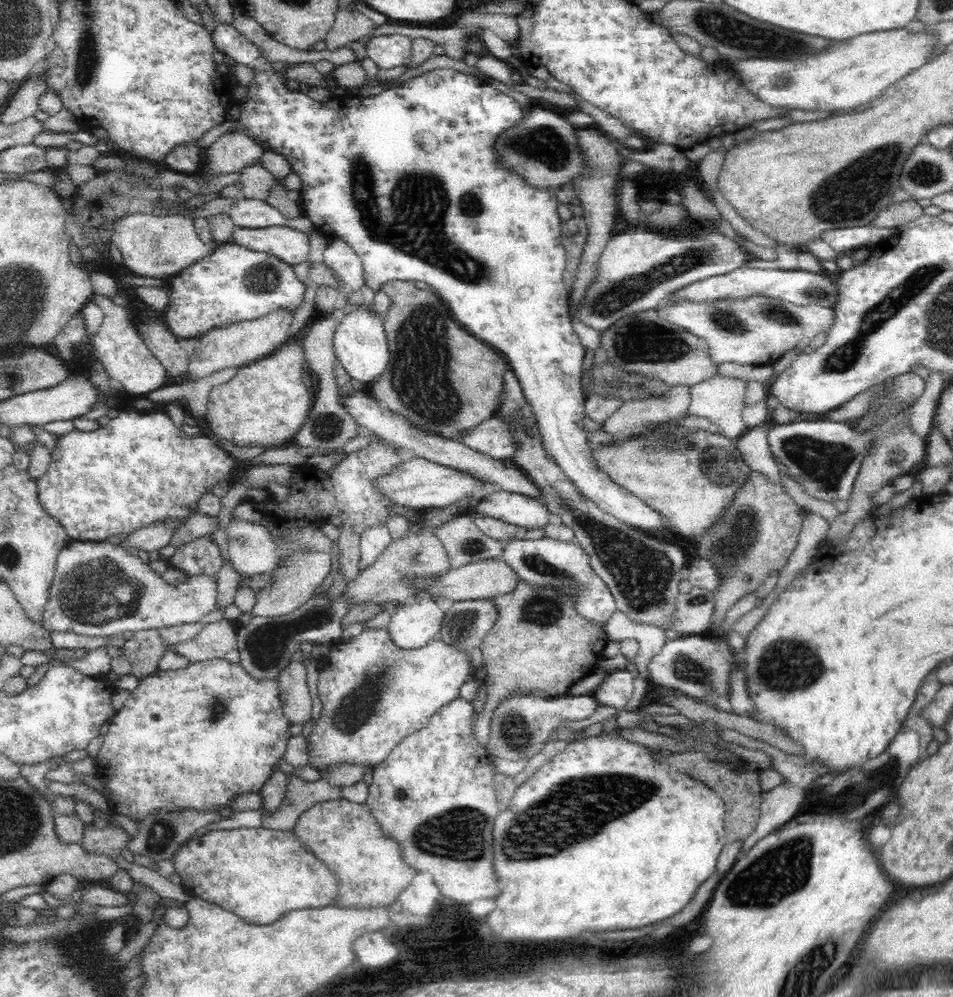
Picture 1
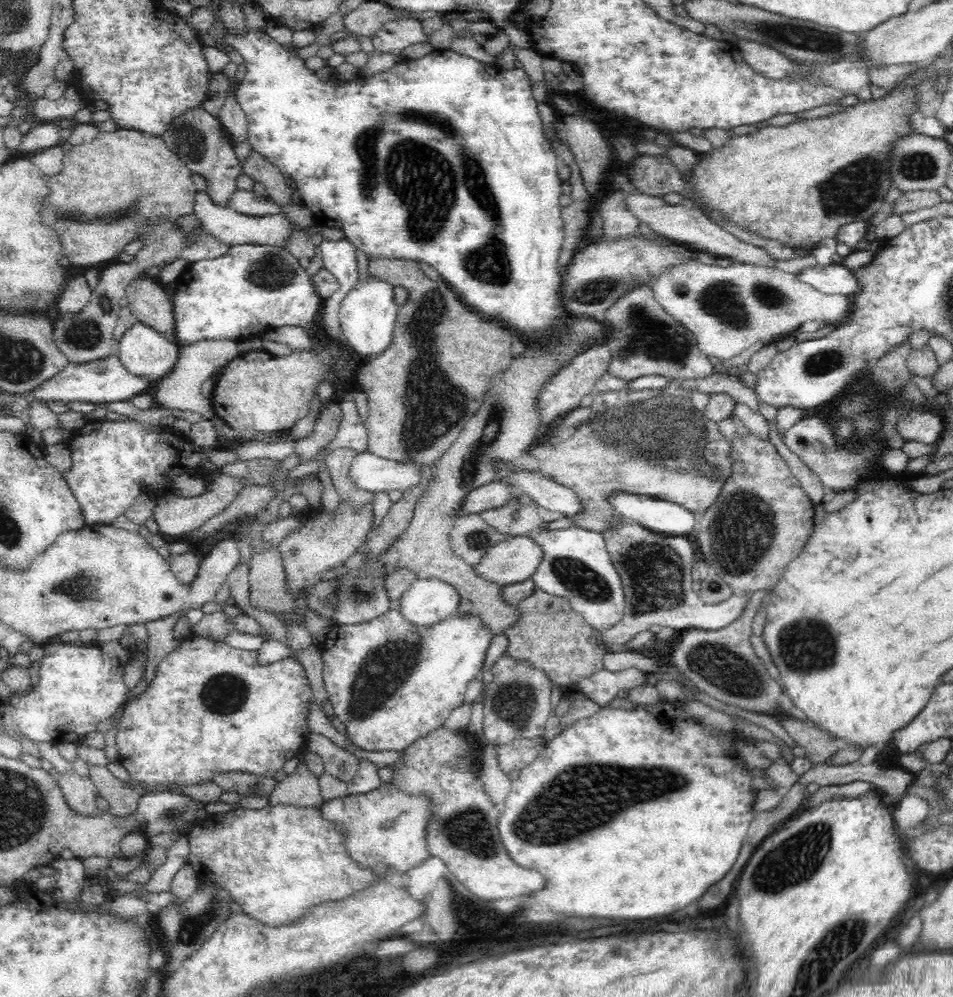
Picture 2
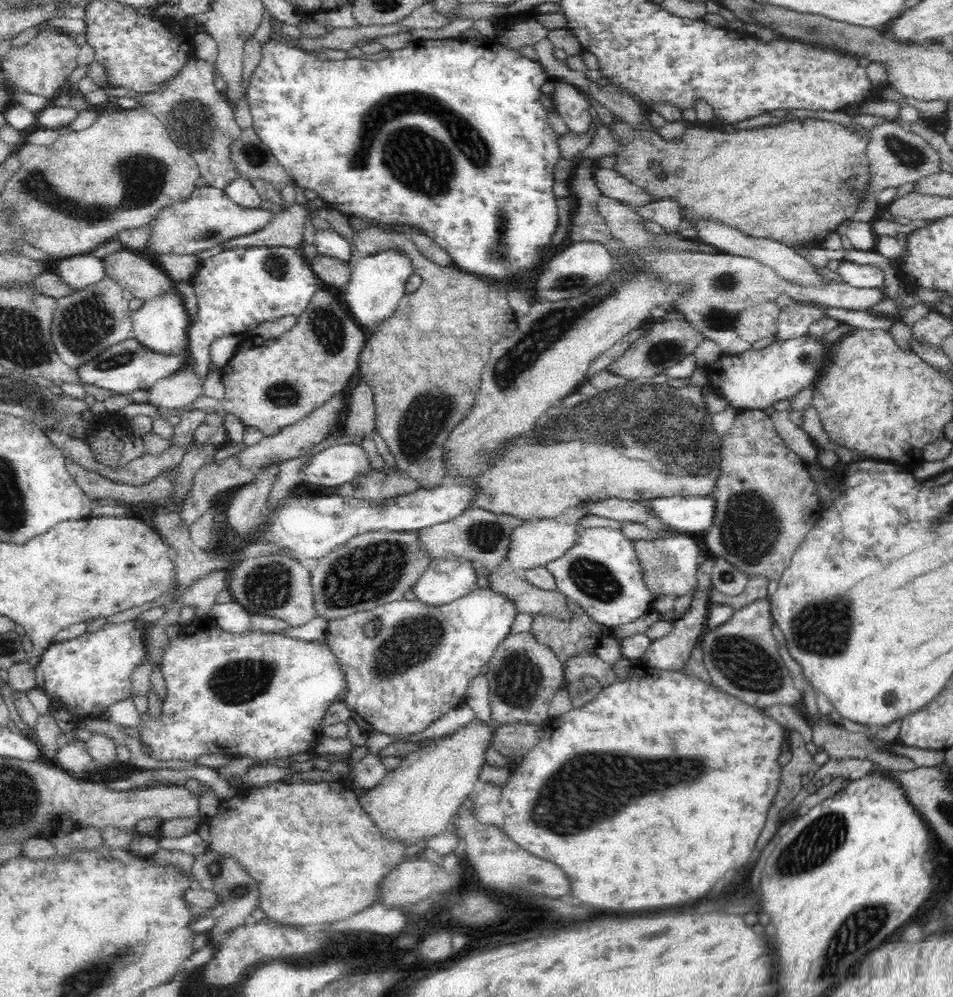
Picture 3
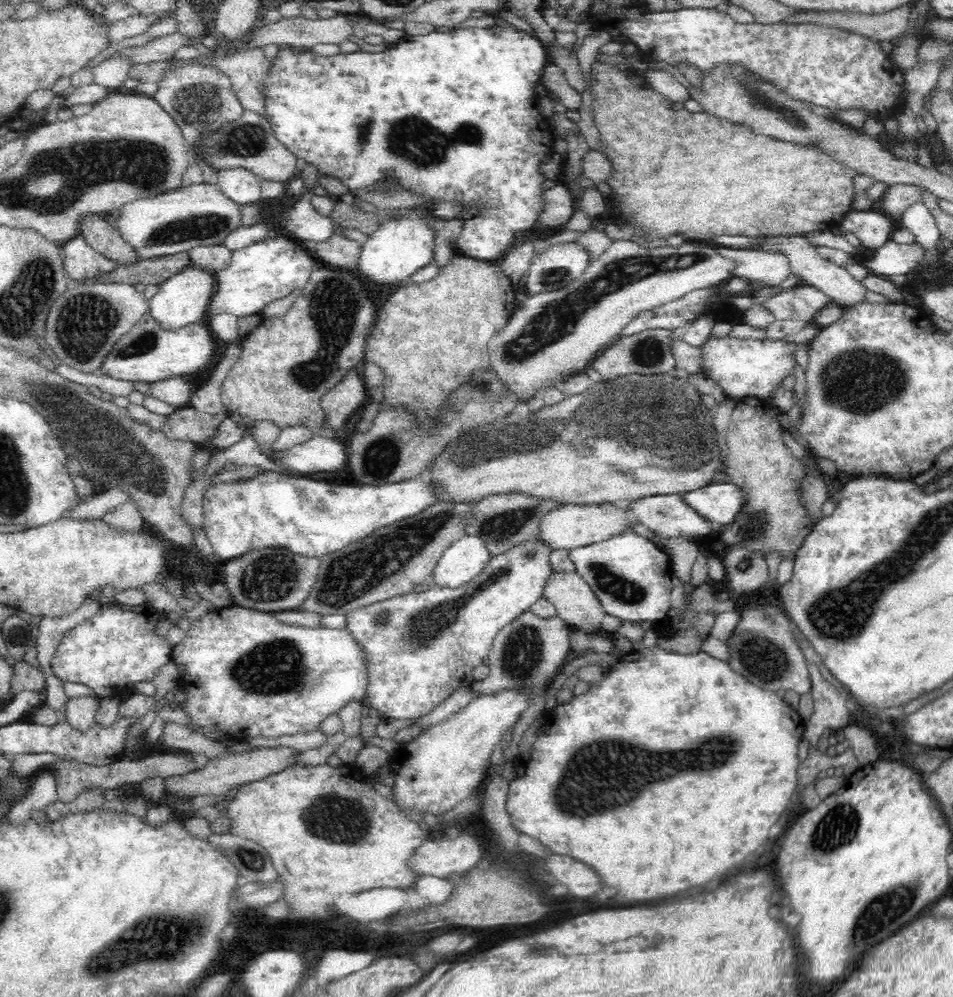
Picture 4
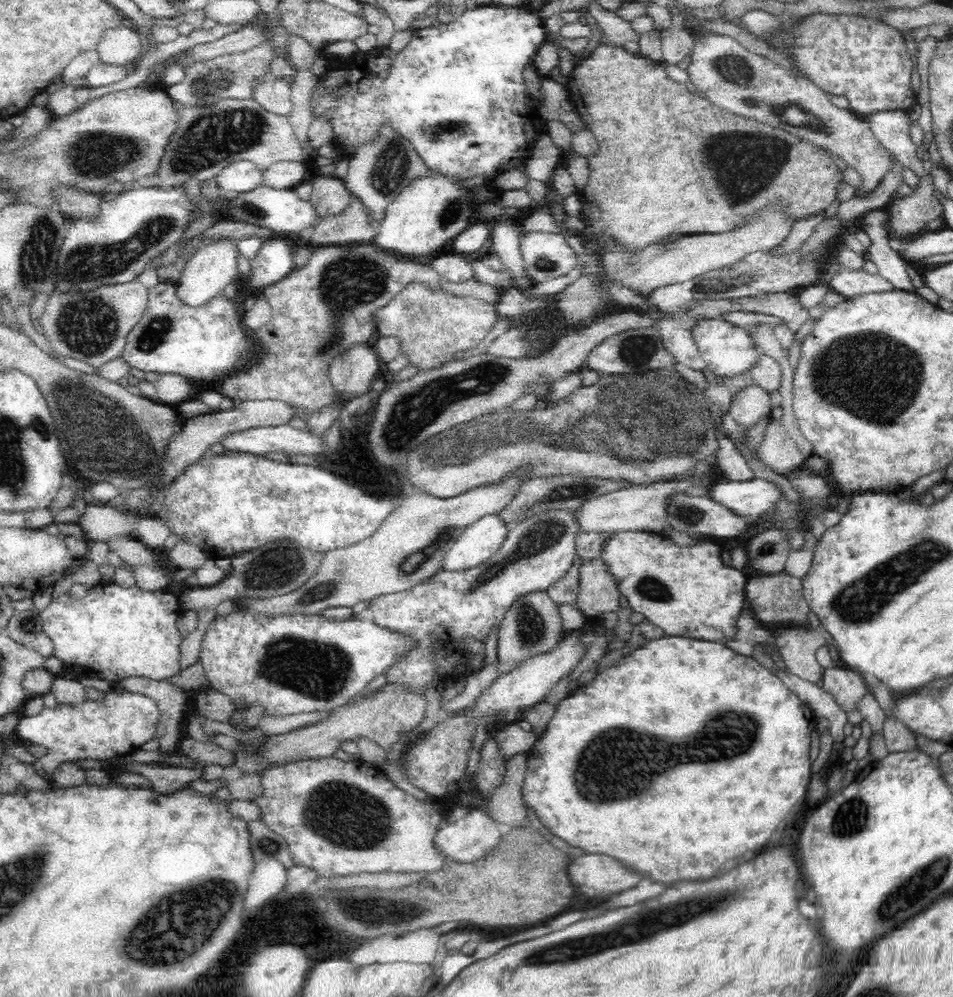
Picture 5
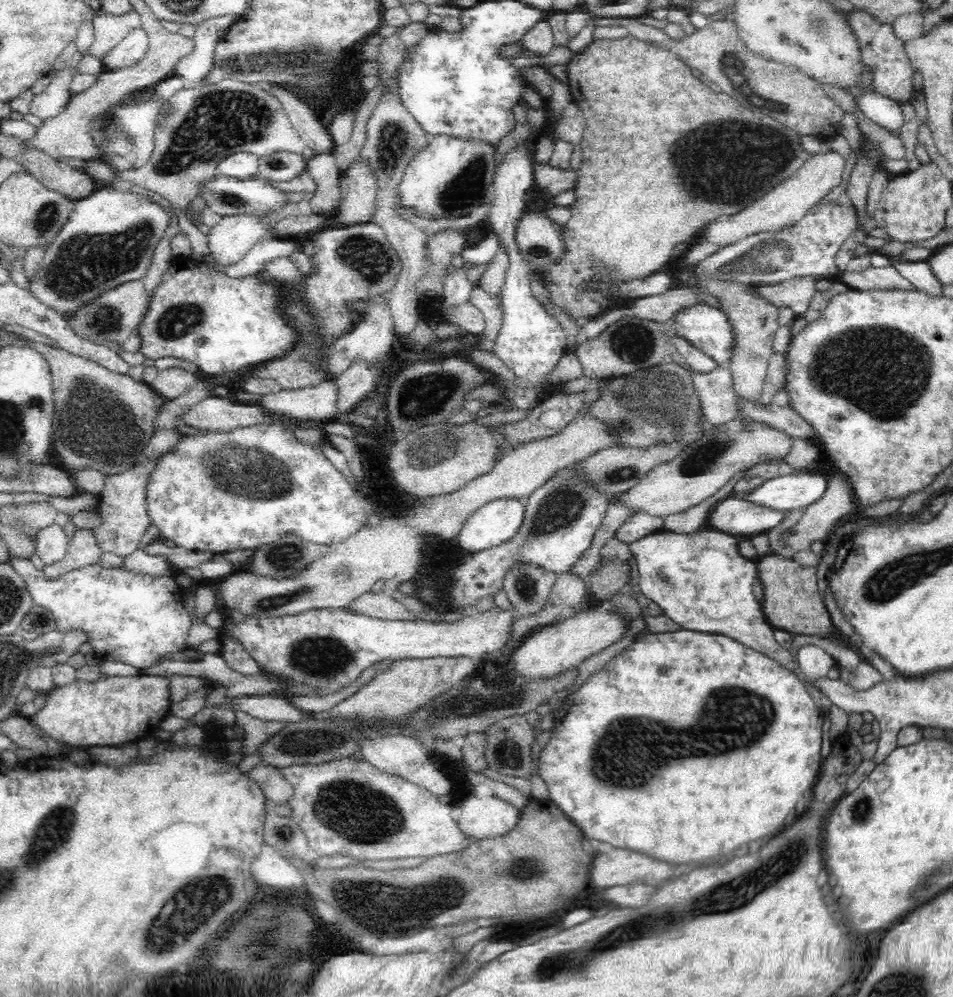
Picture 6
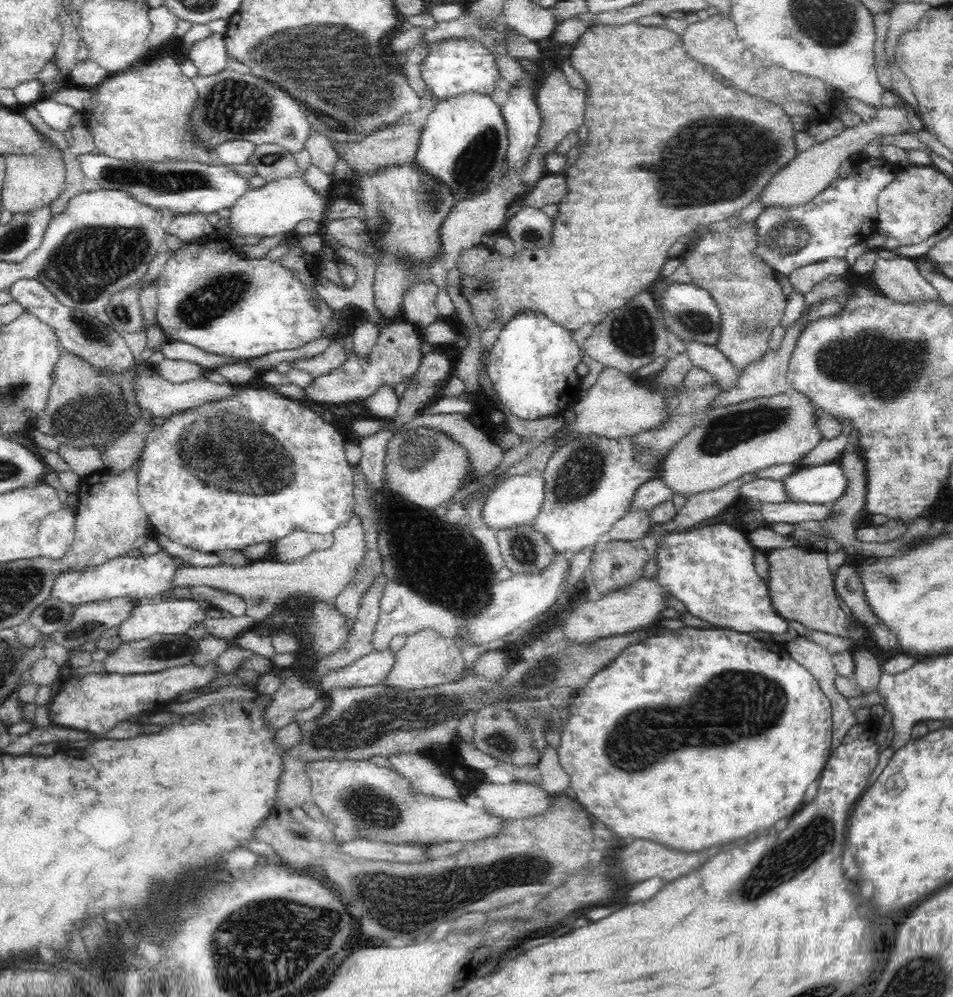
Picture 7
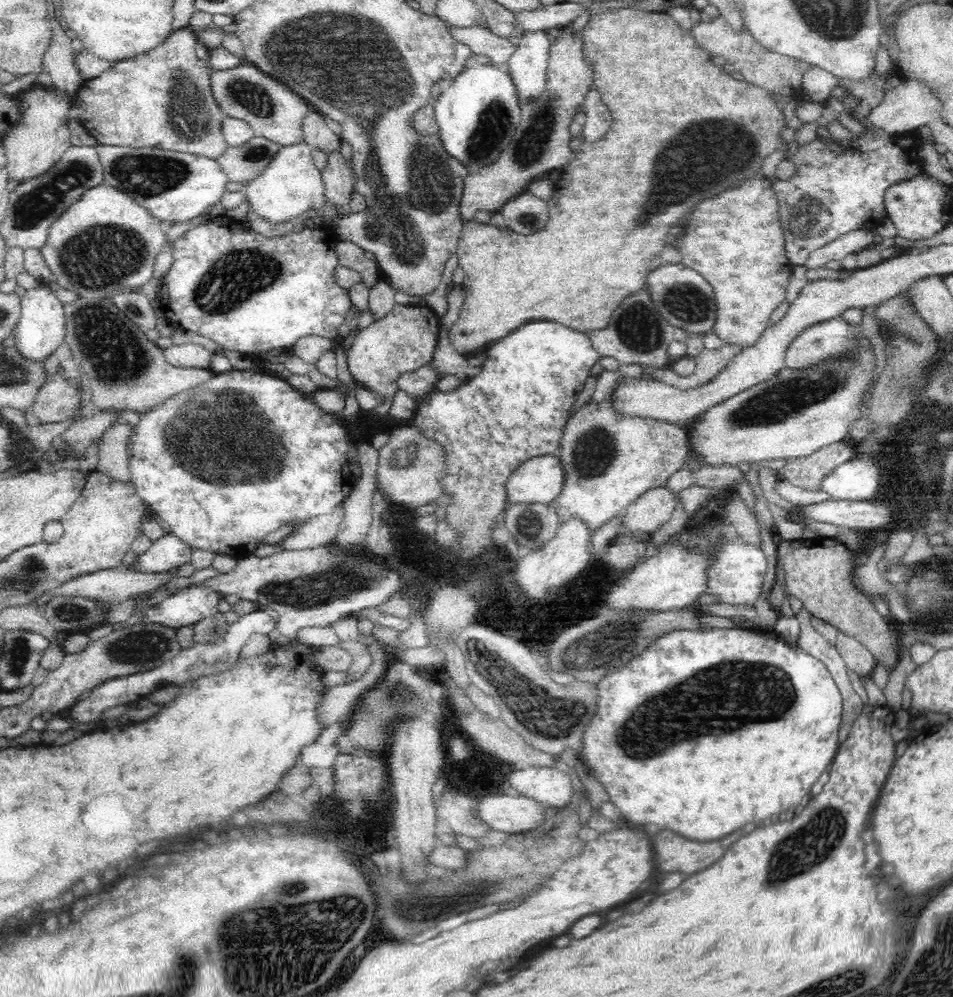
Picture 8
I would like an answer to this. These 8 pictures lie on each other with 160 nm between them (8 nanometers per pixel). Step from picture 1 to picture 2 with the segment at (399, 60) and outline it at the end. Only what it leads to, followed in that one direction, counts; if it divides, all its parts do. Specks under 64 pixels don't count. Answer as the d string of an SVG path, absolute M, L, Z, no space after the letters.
M400 18L387 22L372 36L376 51L382 53L399 53L409 45L426 42L430 34L424 31L422 19Z

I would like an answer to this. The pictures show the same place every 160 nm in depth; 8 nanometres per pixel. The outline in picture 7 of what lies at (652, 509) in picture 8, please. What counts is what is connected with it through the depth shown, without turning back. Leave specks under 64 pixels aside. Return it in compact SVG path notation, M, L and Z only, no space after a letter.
M630 509L612 525L606 538L612 540L636 540L646 536L654 525L652 509Z

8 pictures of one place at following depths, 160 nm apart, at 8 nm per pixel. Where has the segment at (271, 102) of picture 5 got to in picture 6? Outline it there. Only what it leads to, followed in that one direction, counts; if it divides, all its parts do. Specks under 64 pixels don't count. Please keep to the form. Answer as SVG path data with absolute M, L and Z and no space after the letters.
M273 84L269 85L270 91L280 99L285 112L290 117L296 131L300 133L300 138L304 140L306 146L315 153L323 152L334 157L338 154L339 139L332 136L329 126L322 122L321 115L315 113L307 102L297 97L294 92L285 86Z

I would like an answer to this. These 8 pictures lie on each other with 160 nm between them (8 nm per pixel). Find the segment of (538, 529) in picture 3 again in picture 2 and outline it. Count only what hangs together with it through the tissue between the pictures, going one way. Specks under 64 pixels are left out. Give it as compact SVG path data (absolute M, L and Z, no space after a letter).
M535 533L530 535L507 536L498 541L486 552L482 562L476 566L478 572L492 581L502 583L503 586L528 580L536 572L538 564L544 558L544 547L536 541Z

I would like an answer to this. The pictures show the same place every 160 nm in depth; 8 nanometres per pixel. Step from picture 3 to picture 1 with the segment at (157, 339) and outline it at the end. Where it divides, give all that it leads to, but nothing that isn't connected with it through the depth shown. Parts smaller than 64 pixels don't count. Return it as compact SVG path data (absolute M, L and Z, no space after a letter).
M96 291L90 293L89 300L104 313L104 323L94 337L95 354L102 360L112 383L121 388L120 392L126 396L140 397L168 385L169 377L164 365L139 336L133 320L128 319L126 308L116 305L110 298Z

